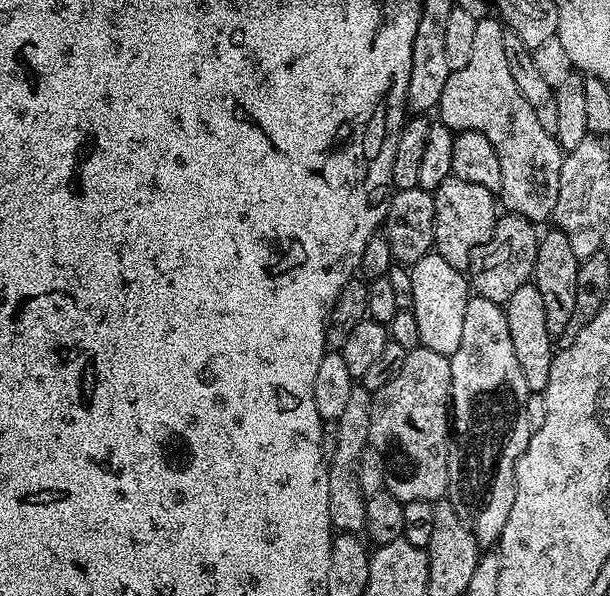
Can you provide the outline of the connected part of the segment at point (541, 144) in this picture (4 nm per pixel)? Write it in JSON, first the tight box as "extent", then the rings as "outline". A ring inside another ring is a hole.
{"extent":[438,18,564,225],"outline":[[[499,18],[476,20],[470,61],[446,77],[438,119],[453,133],[477,131],[490,141],[490,145],[494,145],[498,166],[502,168],[498,199],[503,210],[540,225],[543,219],[552,219],[552,210],[558,201],[558,181],[564,155],[553,132],[542,129],[542,121],[538,121],[534,109],[530,109],[526,97],[522,97],[518,85],[514,85],[514,76],[506,62],[505,30]]]}

